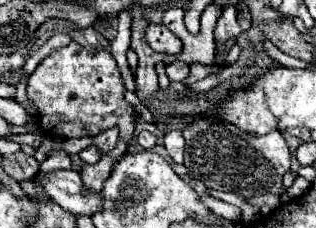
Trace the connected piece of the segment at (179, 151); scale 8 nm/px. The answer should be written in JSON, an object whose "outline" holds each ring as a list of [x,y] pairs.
{"outline":[[[171,130],[165,134],[165,148],[177,164],[183,164],[183,146],[185,146],[185,142],[181,136],[181,130]]]}

